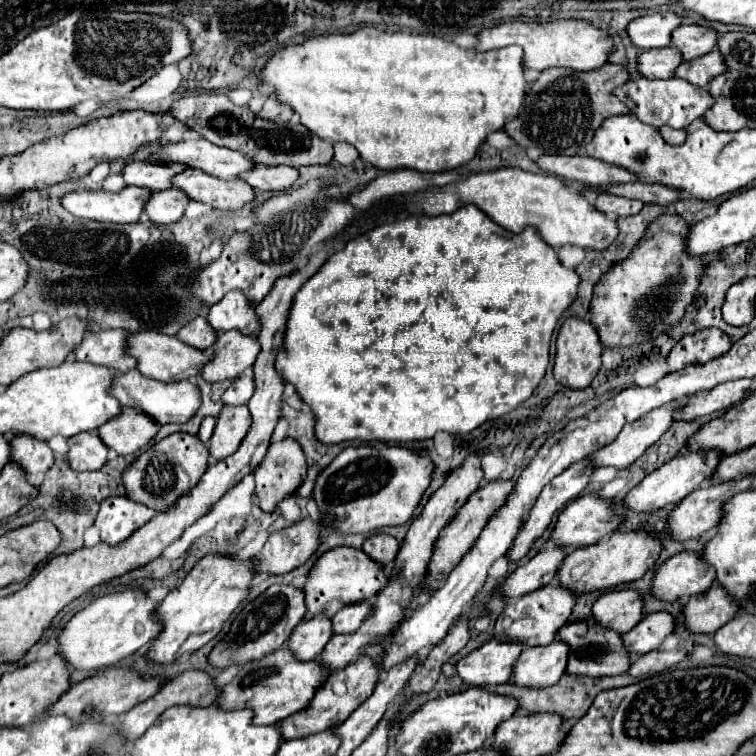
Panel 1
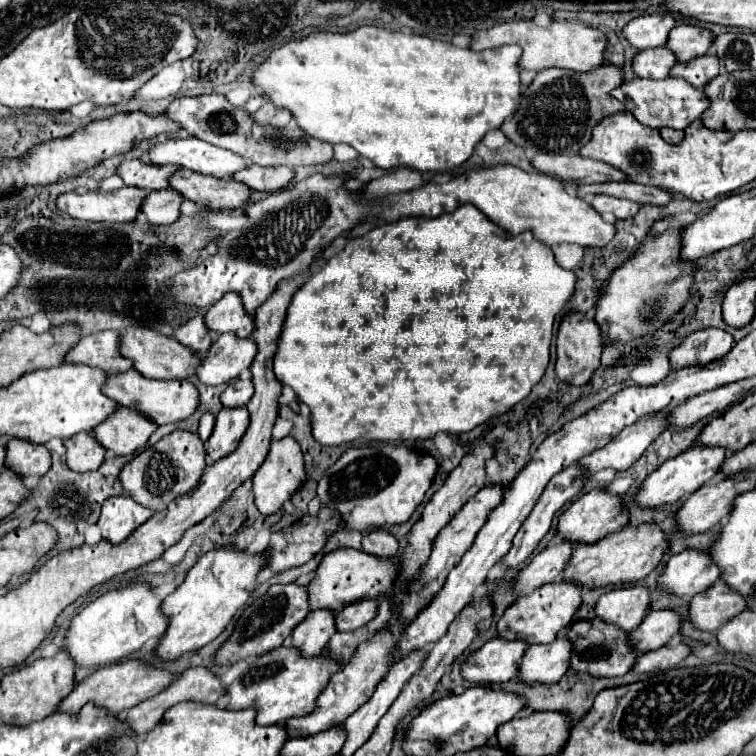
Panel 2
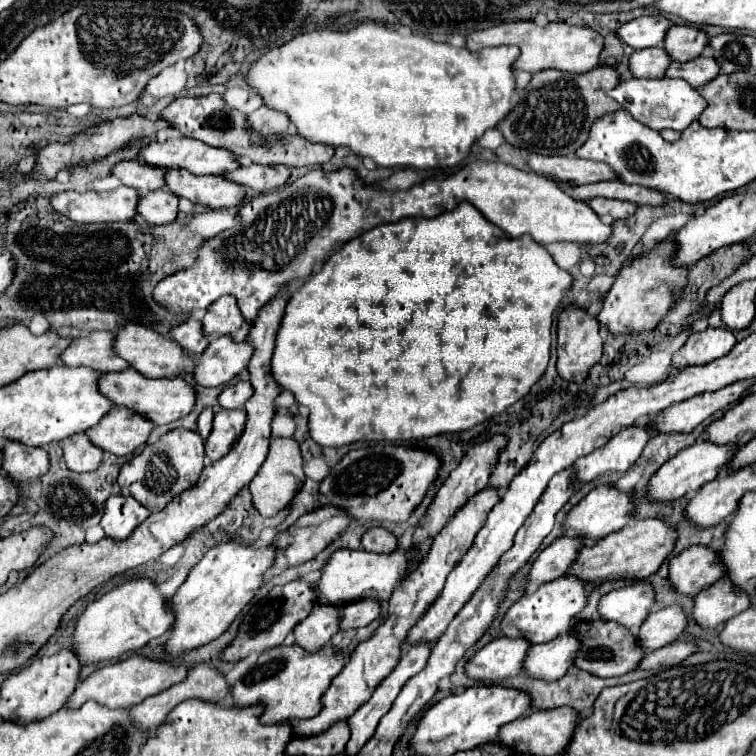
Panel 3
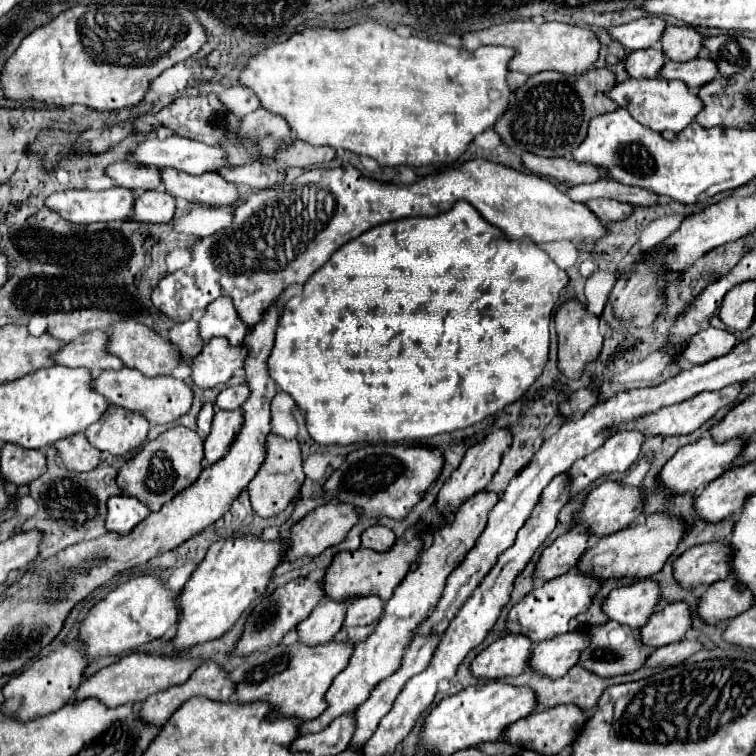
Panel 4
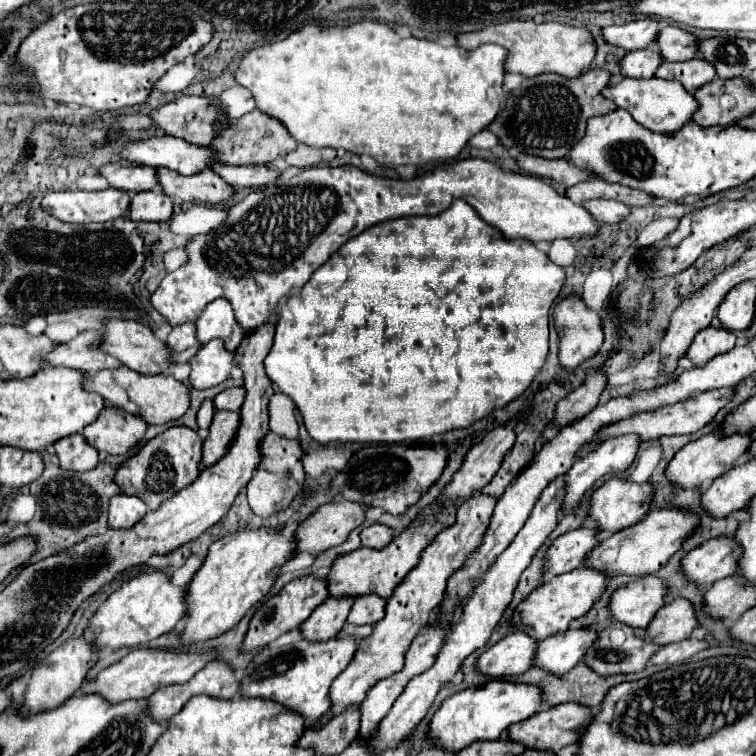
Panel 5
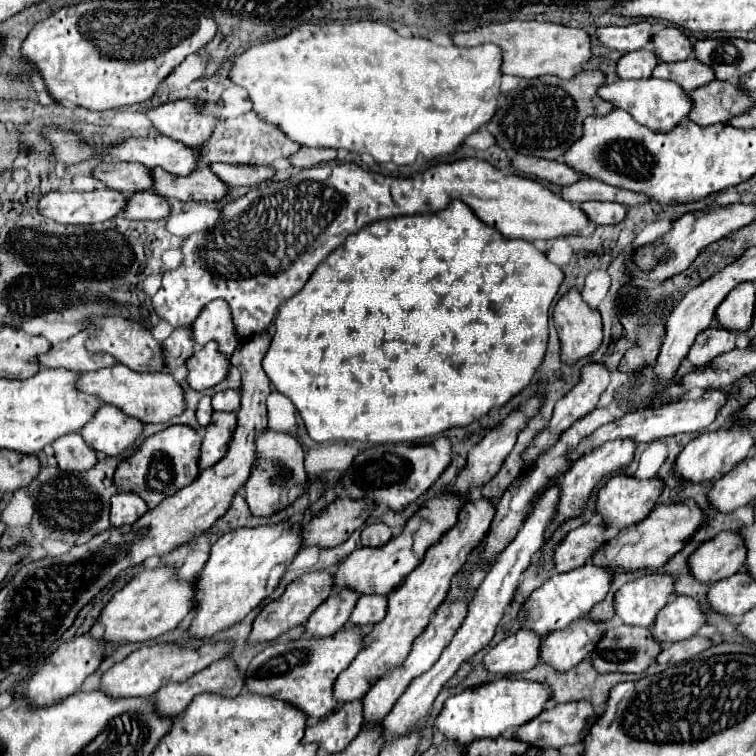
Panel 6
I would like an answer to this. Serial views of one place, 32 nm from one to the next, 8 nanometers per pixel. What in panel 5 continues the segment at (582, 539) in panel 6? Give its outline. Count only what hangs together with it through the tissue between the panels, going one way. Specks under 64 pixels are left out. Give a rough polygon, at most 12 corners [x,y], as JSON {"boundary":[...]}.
{"boundary":[[578,528],[548,550],[546,576],[584,566],[598,528]]}

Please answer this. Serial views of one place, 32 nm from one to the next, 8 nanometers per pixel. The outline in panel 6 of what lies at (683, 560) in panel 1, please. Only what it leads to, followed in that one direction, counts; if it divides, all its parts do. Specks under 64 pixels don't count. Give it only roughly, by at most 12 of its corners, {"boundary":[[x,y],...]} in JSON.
{"boundary":[[726,530],[688,560],[706,584],[744,568],[744,538]]}

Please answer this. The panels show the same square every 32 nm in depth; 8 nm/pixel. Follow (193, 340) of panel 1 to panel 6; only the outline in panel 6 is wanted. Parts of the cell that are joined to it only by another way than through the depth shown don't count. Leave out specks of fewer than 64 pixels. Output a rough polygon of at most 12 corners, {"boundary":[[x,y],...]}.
{"boundary":[[176,328],[164,342],[168,372],[192,356],[192,332]]}

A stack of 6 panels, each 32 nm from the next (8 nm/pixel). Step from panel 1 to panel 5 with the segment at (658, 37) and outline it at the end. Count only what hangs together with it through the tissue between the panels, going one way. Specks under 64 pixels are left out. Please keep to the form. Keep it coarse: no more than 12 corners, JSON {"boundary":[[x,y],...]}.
{"boundary":[[658,22],[606,26],[606,44],[630,52],[656,42]]}

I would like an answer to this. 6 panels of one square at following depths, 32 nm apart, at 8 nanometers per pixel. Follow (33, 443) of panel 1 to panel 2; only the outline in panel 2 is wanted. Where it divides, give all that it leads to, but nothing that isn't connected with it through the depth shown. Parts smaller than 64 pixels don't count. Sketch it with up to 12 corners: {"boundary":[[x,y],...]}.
{"boundary":[[8,438],[4,466],[20,478],[44,476],[50,450]]}

